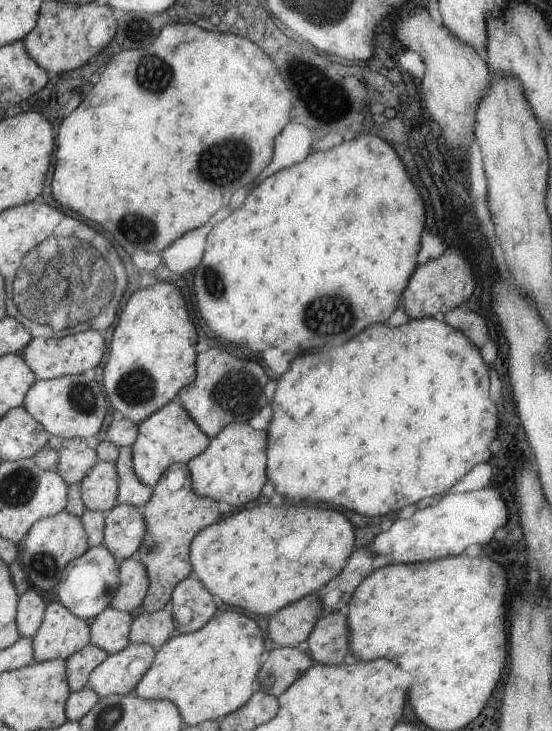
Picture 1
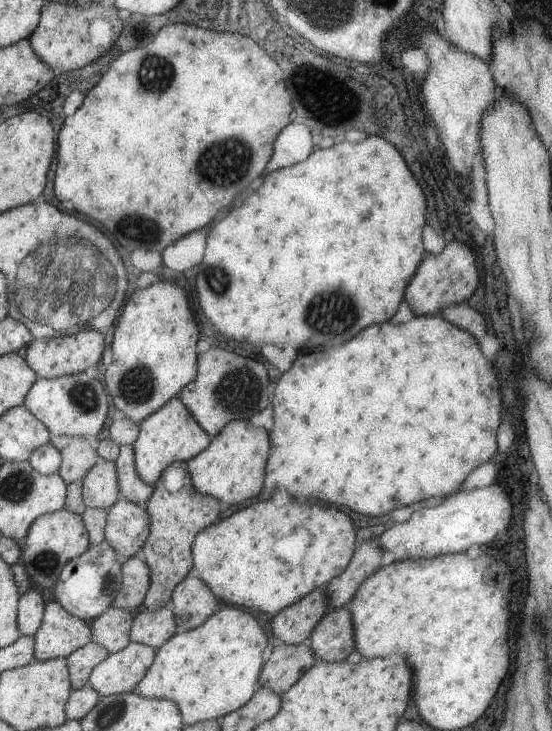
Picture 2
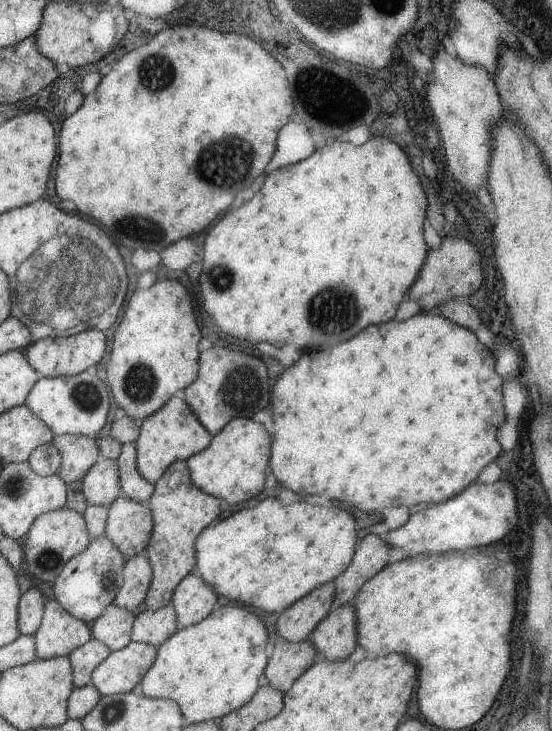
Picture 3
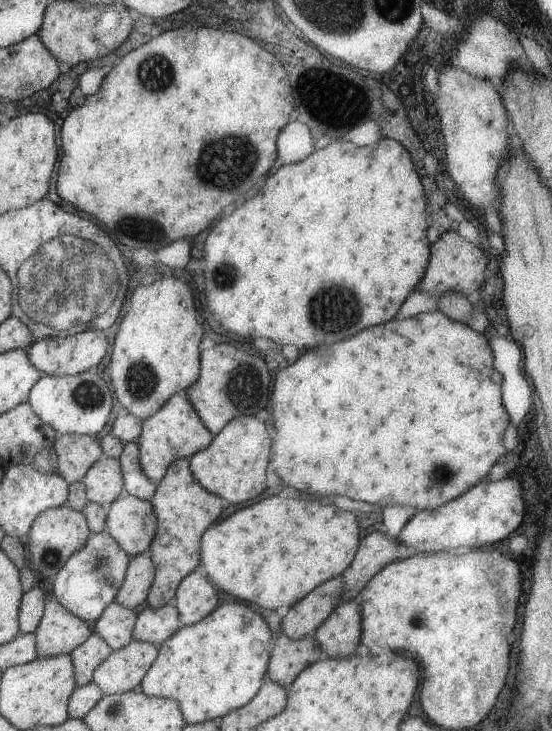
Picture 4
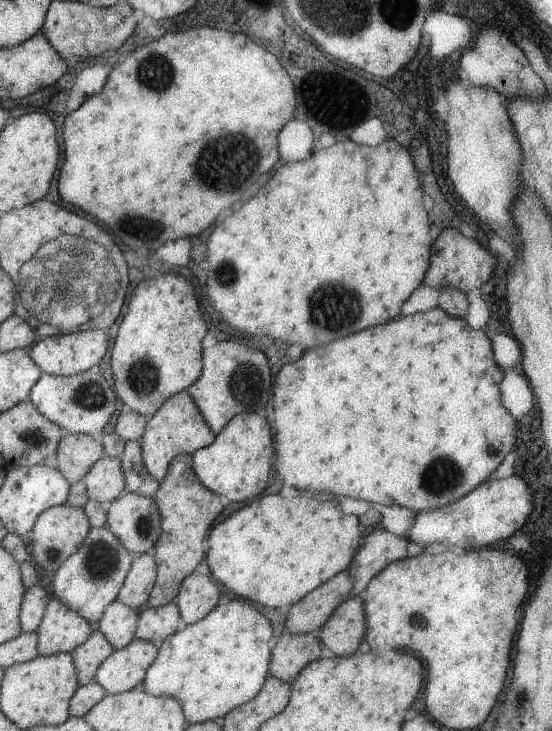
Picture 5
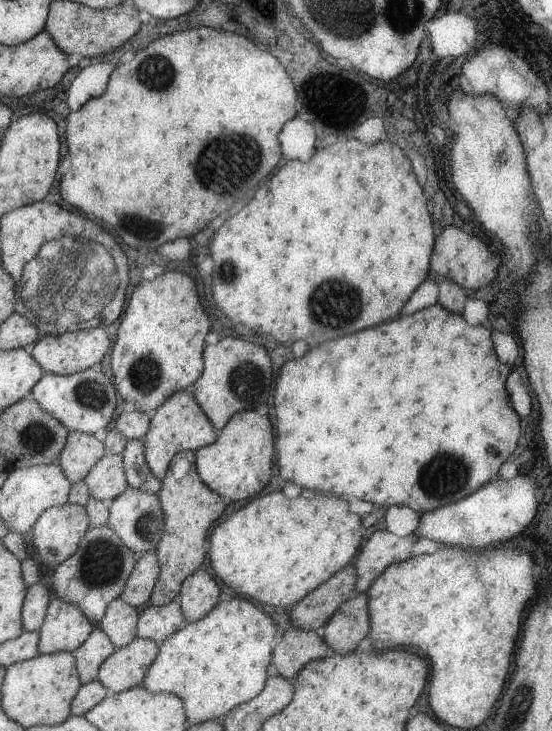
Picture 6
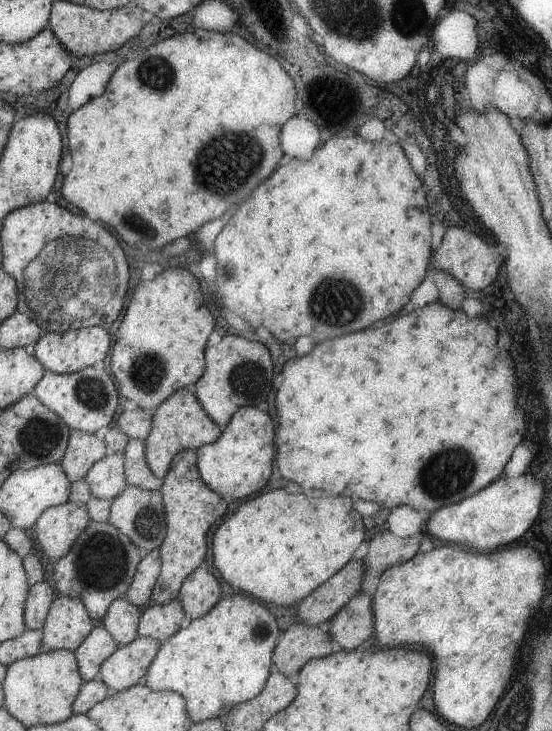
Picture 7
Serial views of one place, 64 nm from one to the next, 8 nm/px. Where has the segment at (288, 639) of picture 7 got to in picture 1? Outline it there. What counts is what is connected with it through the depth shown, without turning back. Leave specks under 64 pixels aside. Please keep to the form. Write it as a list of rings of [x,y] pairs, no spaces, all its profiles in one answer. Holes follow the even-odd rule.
[[[303,647],[273,648],[259,668],[256,689],[279,697],[314,663]]]

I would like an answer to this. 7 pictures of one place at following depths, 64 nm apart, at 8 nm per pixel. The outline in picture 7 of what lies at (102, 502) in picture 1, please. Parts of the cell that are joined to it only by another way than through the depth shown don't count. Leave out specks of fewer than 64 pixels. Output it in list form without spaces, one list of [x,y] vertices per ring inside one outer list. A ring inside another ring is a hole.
[[[123,452],[112,453],[97,460],[84,477],[92,497],[99,499],[116,498],[126,486]]]

